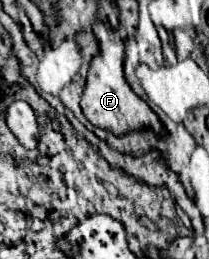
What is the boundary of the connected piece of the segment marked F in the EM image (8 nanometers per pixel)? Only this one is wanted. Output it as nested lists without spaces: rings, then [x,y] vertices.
[[[99,22],[99,24],[95,24],[95,38],[99,40],[101,54],[95,56],[95,60],[91,62],[83,100],[81,100],[81,110],[87,116],[87,120],[93,126],[107,128],[117,136],[131,132],[131,130],[139,130],[143,126],[149,126],[155,132],[159,132],[161,122],[159,122],[157,114],[125,82],[125,76],[123,76],[123,40],[121,40],[119,32],[113,30],[109,24]]]

